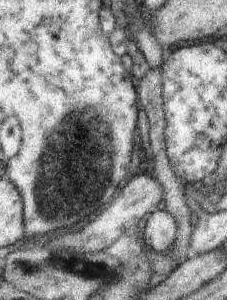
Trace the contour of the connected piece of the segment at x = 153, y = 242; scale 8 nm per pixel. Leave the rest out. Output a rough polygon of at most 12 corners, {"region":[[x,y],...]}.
{"region":[[153,210],[142,231],[150,251],[168,254],[176,219]]}

